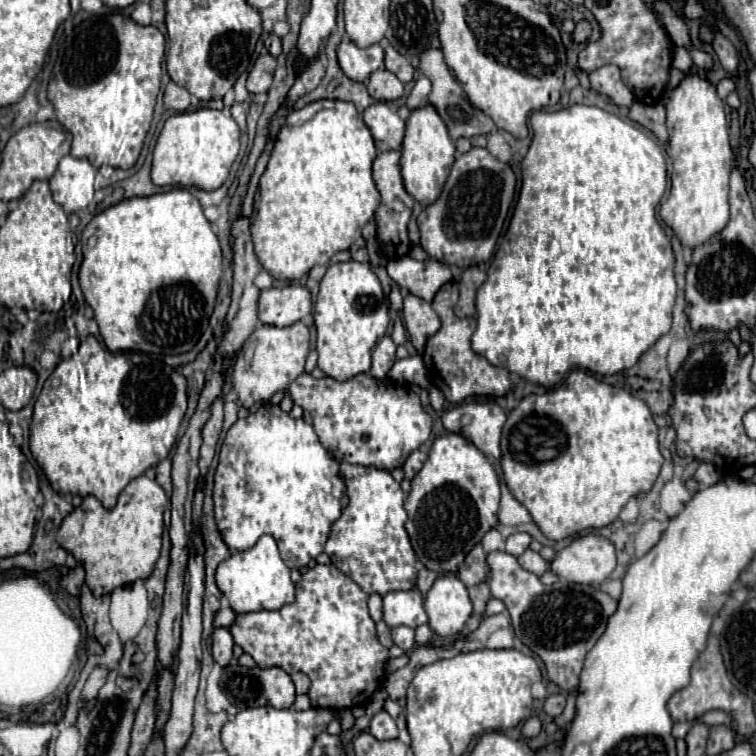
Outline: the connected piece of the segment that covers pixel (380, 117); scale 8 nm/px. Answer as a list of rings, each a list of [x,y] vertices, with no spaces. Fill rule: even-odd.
[[[373,103],[365,109],[365,125],[369,127],[375,147],[379,151],[399,151],[403,132],[411,111],[406,105],[397,107],[391,103]],[[402,110],[402,117],[399,117]]]

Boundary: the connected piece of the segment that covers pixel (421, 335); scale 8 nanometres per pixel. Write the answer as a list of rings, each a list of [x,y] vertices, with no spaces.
[[[405,295],[403,321],[409,331],[411,343],[419,353],[423,353],[427,339],[441,329],[441,319],[433,311],[431,303],[427,303],[415,295]]]

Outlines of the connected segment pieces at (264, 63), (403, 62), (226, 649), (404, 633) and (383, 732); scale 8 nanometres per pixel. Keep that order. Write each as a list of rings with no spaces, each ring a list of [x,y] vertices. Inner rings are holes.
[[[259,57],[247,77],[247,91],[267,93],[271,79],[273,79],[273,71],[275,71],[275,63],[271,63],[271,57]]]
[[[391,45],[385,47],[385,67],[395,73],[403,83],[409,83],[413,79],[413,67],[409,65],[409,61],[397,53]]]
[[[217,627],[213,631],[213,659],[225,667],[231,661],[233,655],[233,637],[229,633],[229,629],[225,627]]]
[[[395,627],[391,635],[393,635],[393,643],[403,651],[411,651],[415,647],[415,631],[411,627]]]
[[[379,711],[371,717],[369,733],[377,739],[395,739],[397,737],[397,725],[395,719],[387,711]]]

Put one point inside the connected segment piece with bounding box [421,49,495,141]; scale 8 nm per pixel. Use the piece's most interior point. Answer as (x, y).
(462, 119)

